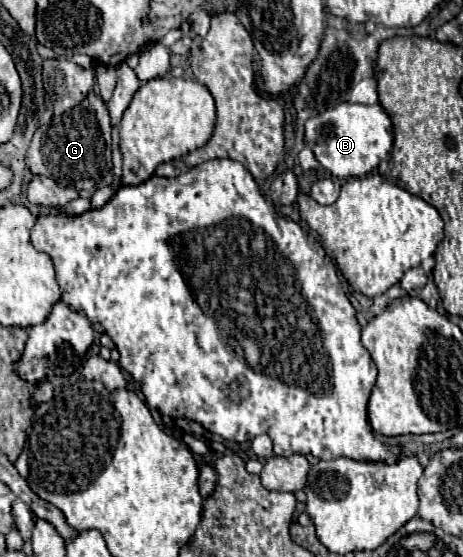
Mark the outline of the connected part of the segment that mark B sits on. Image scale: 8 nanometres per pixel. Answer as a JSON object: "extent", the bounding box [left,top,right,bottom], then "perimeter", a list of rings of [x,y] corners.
{"extent":[306,103,394,177],"perimeter":[[[340,103],[306,121],[306,145],[314,151],[320,165],[334,177],[360,177],[378,167],[380,161],[388,159],[394,141],[390,117],[376,105],[354,105]]]}

